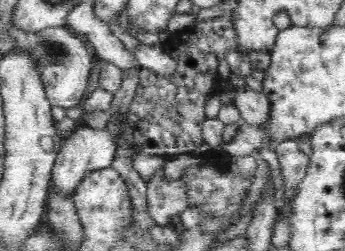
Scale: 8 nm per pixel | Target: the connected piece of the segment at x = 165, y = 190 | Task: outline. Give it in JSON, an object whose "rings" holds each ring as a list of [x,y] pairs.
{"rings":[[[156,173],[147,185],[147,211],[156,225],[171,226],[173,219],[188,207],[185,189],[181,181],[167,181],[164,173]]]}

